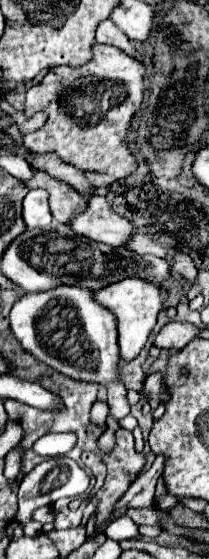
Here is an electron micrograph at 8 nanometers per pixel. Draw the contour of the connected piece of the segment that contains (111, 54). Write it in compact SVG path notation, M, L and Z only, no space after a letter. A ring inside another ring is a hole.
M93 44L93 58L79 66L55 66L51 68L45 78L31 86L25 94L25 116L31 118L37 112L47 114L47 122L31 134L23 134L23 146L29 152L37 154L57 154L65 164L71 164L83 172L103 172L113 178L125 178L137 168L137 160L131 156L131 152L125 146L125 132L133 118L133 114L141 108L143 100L143 74L145 68L139 60L123 54L121 50L105 44Z

